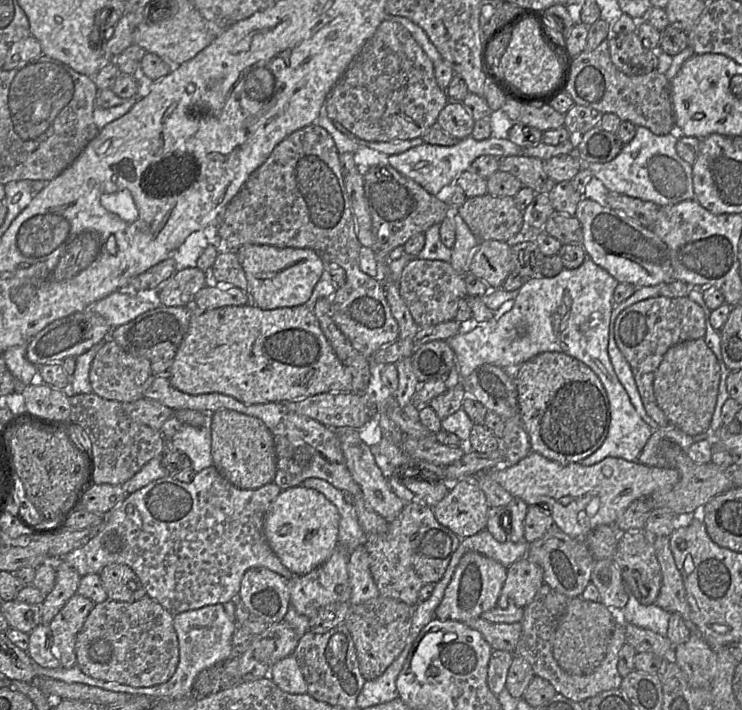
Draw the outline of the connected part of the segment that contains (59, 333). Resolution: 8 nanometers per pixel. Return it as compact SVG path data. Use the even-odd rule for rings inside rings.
M85 310L58 319L38 332L26 345L26 358L35 366L60 362L66 357L77 357L87 352L92 346L109 338L110 324L100 315Z

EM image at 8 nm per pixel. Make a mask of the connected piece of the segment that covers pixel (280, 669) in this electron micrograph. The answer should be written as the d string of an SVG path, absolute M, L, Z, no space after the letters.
M294 655L278 661L268 675L284 692L291 694L307 693L307 683Z

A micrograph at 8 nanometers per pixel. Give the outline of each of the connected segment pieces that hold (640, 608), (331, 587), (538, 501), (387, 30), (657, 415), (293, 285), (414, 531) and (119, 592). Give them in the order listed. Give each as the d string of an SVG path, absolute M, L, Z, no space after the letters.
M629 594L627 604L616 612L617 617L621 618L624 624L633 624L661 636L667 635L670 614L656 604L641 604L633 594Z
M338 544L332 555L320 566L305 575L295 575L290 580L290 604L302 615L310 617L319 608L334 602L349 602L351 585L348 562L351 552Z
M531 452L514 466L486 472L512 496L528 505L546 507L554 525L576 539L584 539L599 525L614 525L632 502L655 492L667 492L680 480L676 469L646 466L638 461L607 457L592 466L560 464L536 452Z
M389 19L383 20L364 43L329 92L324 105L332 121L338 121L357 137L387 142L422 137L437 124L439 113L449 101L446 90L437 84L433 61L403 25Z
M688 297L649 298L623 310L617 317L614 338L618 349L629 364L647 414L661 428L672 426L658 406L654 394L655 373L667 351L682 342L704 338L706 319L699 304Z
M246 244L237 250L237 257L248 282L250 302L263 310L305 304L328 266L310 248Z
M417 500L406 503L399 515L388 523L386 533L363 538L380 595L411 606L418 604L418 593L424 585L436 584L442 578L460 543L455 533L437 521L432 508Z
M109 564L98 575L109 600L133 603L147 596L139 577L125 564Z

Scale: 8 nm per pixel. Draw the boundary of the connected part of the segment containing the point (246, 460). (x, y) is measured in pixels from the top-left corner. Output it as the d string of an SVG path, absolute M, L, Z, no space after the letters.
M233 410L211 414L211 456L213 466L232 485L240 489L257 489L274 481L277 470L274 437L258 418Z

